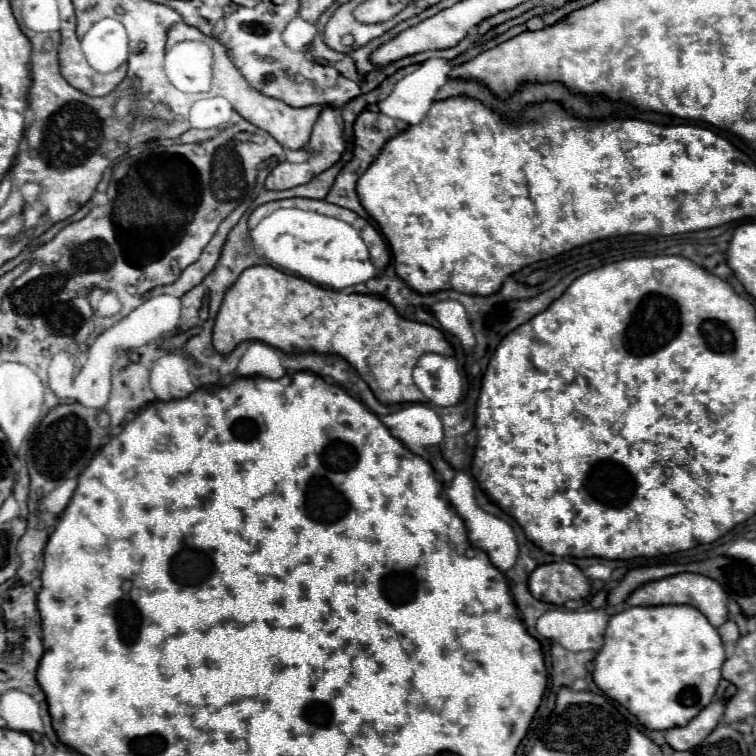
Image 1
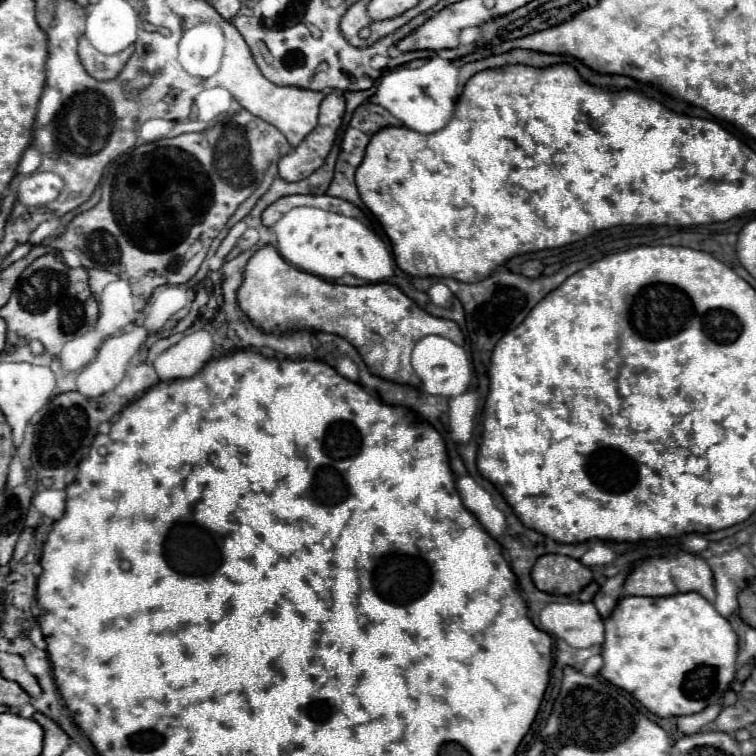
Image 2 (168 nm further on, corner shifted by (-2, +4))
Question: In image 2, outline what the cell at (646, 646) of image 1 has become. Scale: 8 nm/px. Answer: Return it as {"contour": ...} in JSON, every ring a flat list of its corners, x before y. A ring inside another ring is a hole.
{"contour":[[696,591,676,593,668,597,622,597,614,613,604,621,606,641,602,645,604,667,600,675,612,685,632,693,646,709,660,717,692,715,716,703,736,675,738,635,730,621]]}

